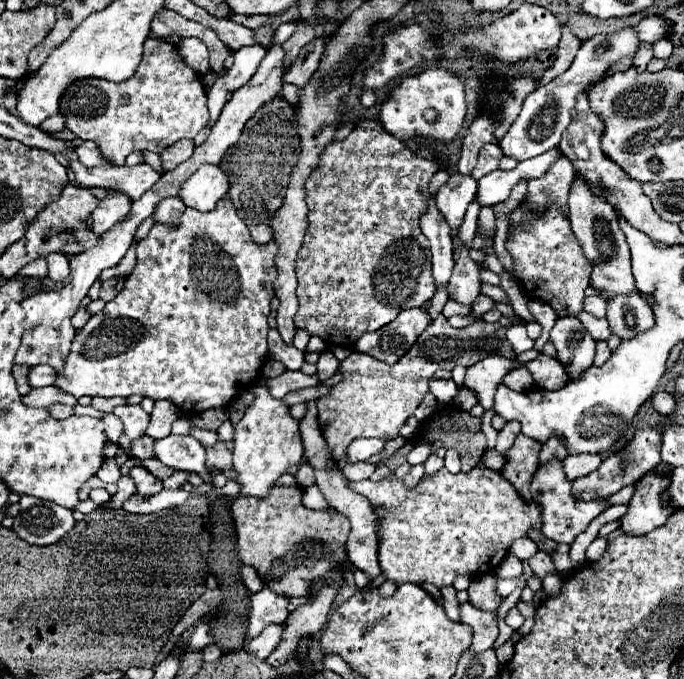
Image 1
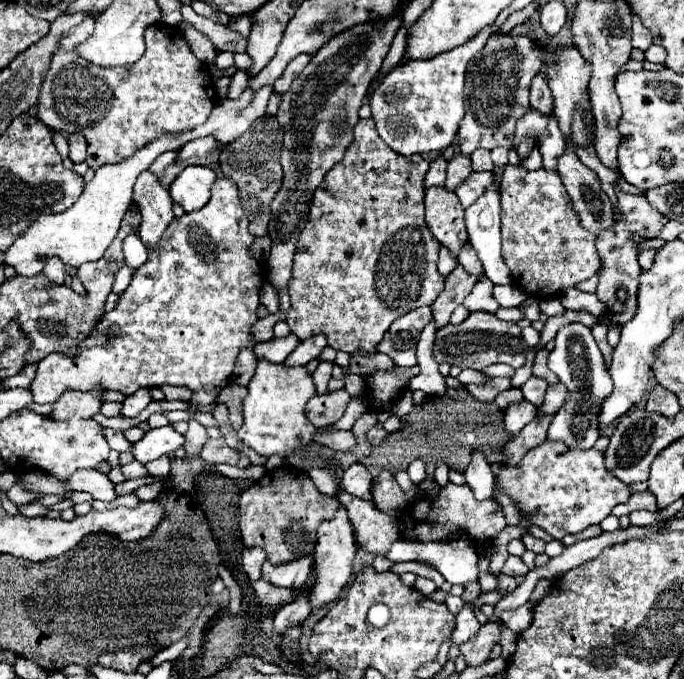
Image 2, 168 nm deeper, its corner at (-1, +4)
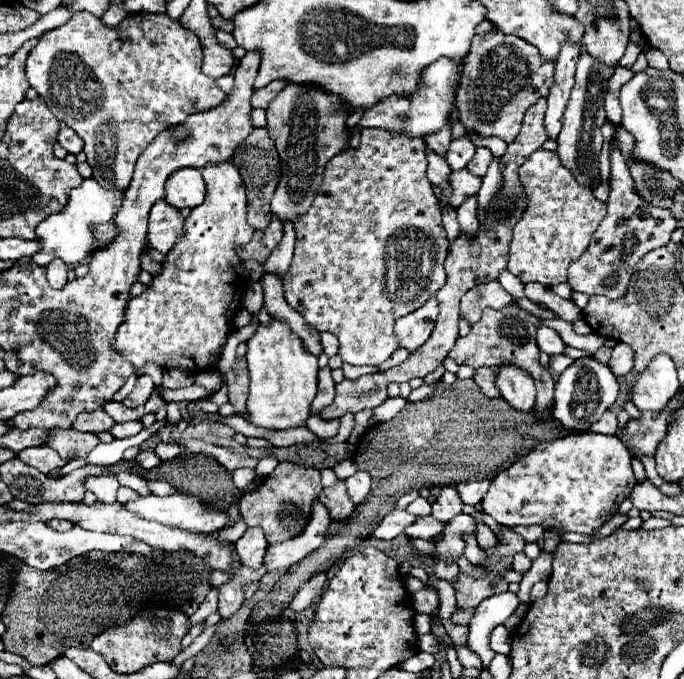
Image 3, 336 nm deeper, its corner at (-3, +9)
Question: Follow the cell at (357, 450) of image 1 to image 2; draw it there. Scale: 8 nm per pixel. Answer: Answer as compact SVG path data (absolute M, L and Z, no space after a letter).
M319 428L319 432L315 434L315 442L323 444L323 446L329 446L333 450L341 450L341 452L349 452L357 444L355 434L351 430L333 430L333 432L327 432L323 428Z

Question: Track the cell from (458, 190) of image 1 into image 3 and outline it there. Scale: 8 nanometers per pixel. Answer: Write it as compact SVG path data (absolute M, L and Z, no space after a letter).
M465 135L465 137L459 137L459 139L453 139L451 145L449 145L449 153L445 155L447 161L449 161L449 167L453 171L459 171L459 169L465 169L469 159L473 157L475 153L475 145L471 143L471 139Z

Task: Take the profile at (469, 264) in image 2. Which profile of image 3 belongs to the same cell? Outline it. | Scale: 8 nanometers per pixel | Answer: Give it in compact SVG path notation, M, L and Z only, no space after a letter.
M477 195L467 197L465 203L457 207L457 219L463 233L473 233L477 229Z

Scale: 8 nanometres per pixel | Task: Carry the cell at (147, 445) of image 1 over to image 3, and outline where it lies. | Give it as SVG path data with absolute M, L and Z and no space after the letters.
M95 409L95 411L81 413L71 427L77 431L93 433L93 431L107 431L111 425L115 425L115 421L103 409Z

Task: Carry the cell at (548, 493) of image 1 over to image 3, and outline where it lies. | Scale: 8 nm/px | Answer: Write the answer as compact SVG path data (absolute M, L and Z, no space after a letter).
M579 433L537 445L529 455L515 461L509 469L501 471L491 481L489 493L481 501L481 507L497 523L507 527L539 525L545 531L557 531L557 533L563 531L593 533L619 511L619 505L625 501L625 497L629 497L635 485L637 481L631 469L631 453L621 439L617 439L615 435Z

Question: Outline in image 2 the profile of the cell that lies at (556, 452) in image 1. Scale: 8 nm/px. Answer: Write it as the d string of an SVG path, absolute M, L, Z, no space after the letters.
M571 322L571 324L563 326L555 336L555 348L549 354L547 366L549 366L549 370L553 370L559 376L561 384L567 386L565 404L553 416L547 440L567 442L567 446L575 446L579 450L593 448L593 444L599 438L597 414L599 414L603 398L607 394L611 394L613 382L609 378L609 372L605 370L603 354L593 340L591 328L581 322Z

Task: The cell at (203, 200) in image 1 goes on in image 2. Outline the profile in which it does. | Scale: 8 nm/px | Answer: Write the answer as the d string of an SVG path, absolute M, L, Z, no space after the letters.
M187 166L169 186L171 198L183 206L185 212L201 210L209 202L211 186L217 174L209 166Z

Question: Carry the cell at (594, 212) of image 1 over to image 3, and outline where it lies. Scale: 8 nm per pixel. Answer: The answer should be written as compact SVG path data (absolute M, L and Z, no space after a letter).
M581 53L577 61L577 73L575 73L575 87L571 91L569 105L565 109L565 119L563 119L563 129L557 137L559 143L559 157L561 163L575 175L579 185L591 187L591 183L599 177L599 153L603 147L603 137L601 137L601 125L607 121L605 117L605 107L603 99L607 93L607 83L613 75L615 67L601 65L597 57L589 53Z

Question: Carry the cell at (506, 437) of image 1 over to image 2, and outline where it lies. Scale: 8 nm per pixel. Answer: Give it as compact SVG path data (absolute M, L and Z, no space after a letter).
M523 400L521 404L513 404L505 410L505 430L509 436L519 434L519 430L529 424L537 414L537 406L533 406L531 402Z

